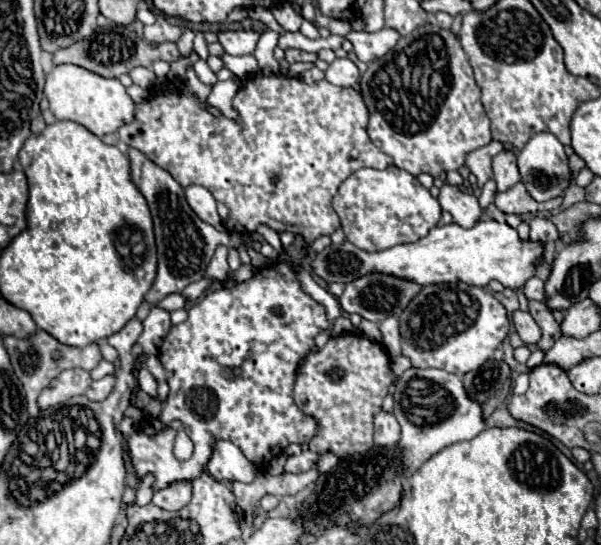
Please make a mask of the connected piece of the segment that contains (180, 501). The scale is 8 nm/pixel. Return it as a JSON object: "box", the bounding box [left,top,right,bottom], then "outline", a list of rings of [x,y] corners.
{"box":[152,482,192,512],"outline":[[[176,482],[176,484],[156,492],[152,498],[152,504],[162,510],[176,512],[176,510],[182,510],[190,502],[190,492],[192,492],[192,486],[188,482]]]}

